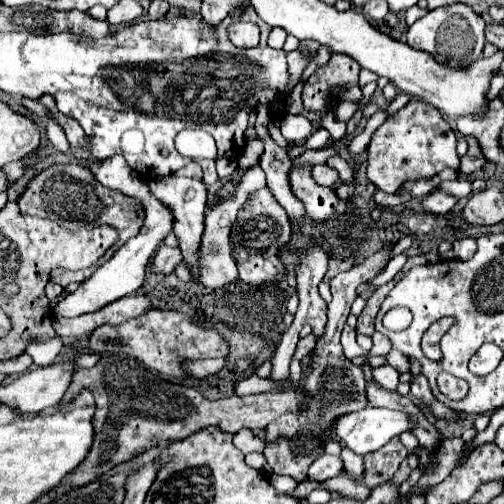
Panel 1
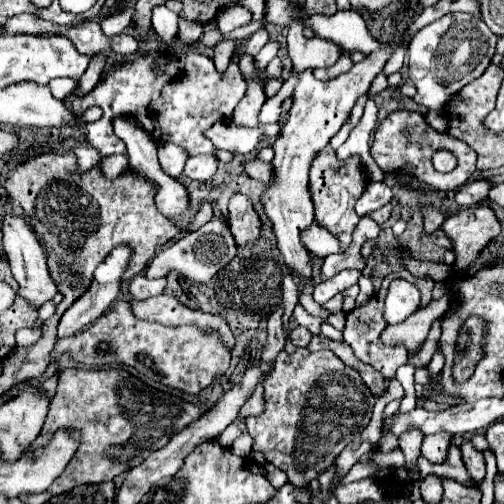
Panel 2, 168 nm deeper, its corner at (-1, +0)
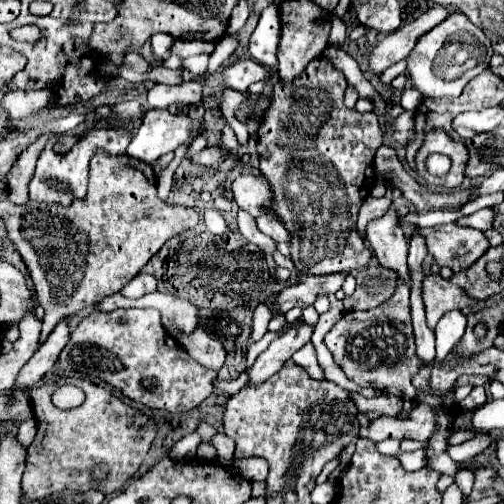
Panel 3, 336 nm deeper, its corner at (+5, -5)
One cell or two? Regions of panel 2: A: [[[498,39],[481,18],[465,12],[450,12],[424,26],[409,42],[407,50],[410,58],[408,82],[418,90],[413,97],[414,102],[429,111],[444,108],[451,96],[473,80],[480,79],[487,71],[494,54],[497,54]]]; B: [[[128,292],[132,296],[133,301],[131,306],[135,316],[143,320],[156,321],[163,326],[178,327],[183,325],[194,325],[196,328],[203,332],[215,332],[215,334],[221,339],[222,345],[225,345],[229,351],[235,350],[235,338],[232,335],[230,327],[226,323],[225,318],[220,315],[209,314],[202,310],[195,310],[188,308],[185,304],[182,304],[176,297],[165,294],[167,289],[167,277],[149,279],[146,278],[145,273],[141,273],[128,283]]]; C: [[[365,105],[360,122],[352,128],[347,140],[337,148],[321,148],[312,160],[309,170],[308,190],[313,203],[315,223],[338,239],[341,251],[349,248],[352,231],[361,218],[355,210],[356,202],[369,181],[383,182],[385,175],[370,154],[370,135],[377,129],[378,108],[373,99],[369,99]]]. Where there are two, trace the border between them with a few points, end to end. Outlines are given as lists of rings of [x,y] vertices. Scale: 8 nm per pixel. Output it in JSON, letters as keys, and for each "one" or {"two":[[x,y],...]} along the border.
{"A":"one","B":{"two":[[164,293],[148,297],[133,301]]},"C":{"two":[[336,148],[335,154],[340,159],[357,155],[369,180]]}}

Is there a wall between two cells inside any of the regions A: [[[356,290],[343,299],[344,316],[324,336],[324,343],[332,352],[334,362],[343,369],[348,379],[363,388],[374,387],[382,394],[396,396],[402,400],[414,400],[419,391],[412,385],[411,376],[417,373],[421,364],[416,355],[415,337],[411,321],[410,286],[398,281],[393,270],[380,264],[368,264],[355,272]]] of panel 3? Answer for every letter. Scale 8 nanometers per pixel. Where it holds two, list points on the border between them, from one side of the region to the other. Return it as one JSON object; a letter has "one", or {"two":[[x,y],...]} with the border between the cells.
{"A":{"two":[[398,281],[392,294],[381,303],[369,309],[345,311]]}}

